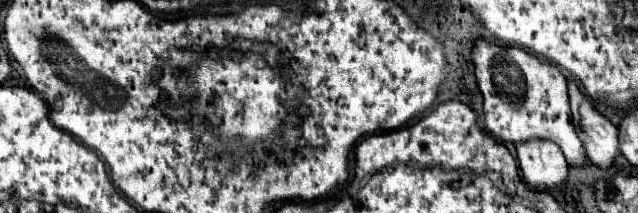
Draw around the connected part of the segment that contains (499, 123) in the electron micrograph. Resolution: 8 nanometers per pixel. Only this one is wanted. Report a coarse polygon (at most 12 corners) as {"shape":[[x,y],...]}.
{"shape":[[518,47],[472,51],[484,129],[588,165],[566,77]]}

